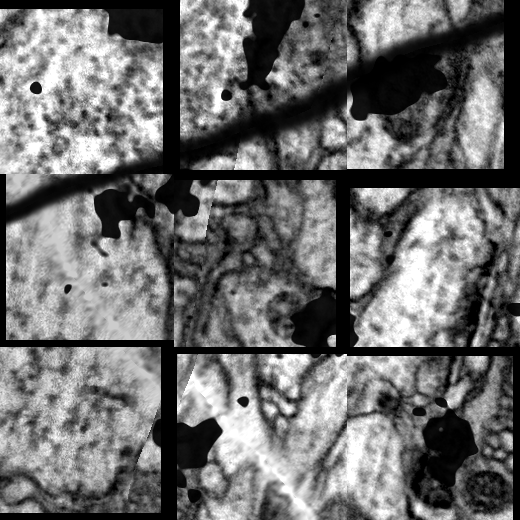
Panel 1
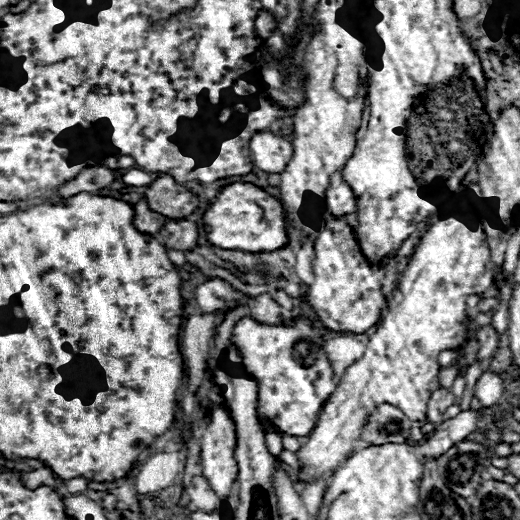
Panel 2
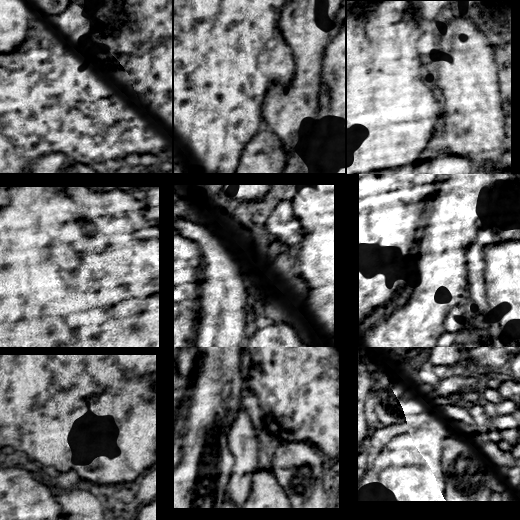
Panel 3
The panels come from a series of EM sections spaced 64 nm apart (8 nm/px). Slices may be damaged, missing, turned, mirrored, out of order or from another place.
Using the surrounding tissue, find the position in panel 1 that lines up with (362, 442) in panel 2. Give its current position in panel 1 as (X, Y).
(348, 410)

